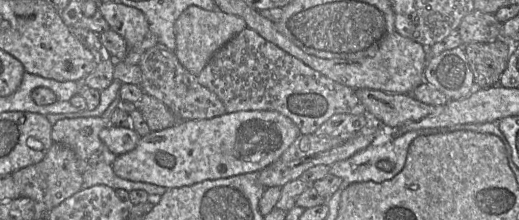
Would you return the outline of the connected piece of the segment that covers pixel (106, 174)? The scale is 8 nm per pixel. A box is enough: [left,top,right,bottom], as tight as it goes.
[82,145,167,195]

